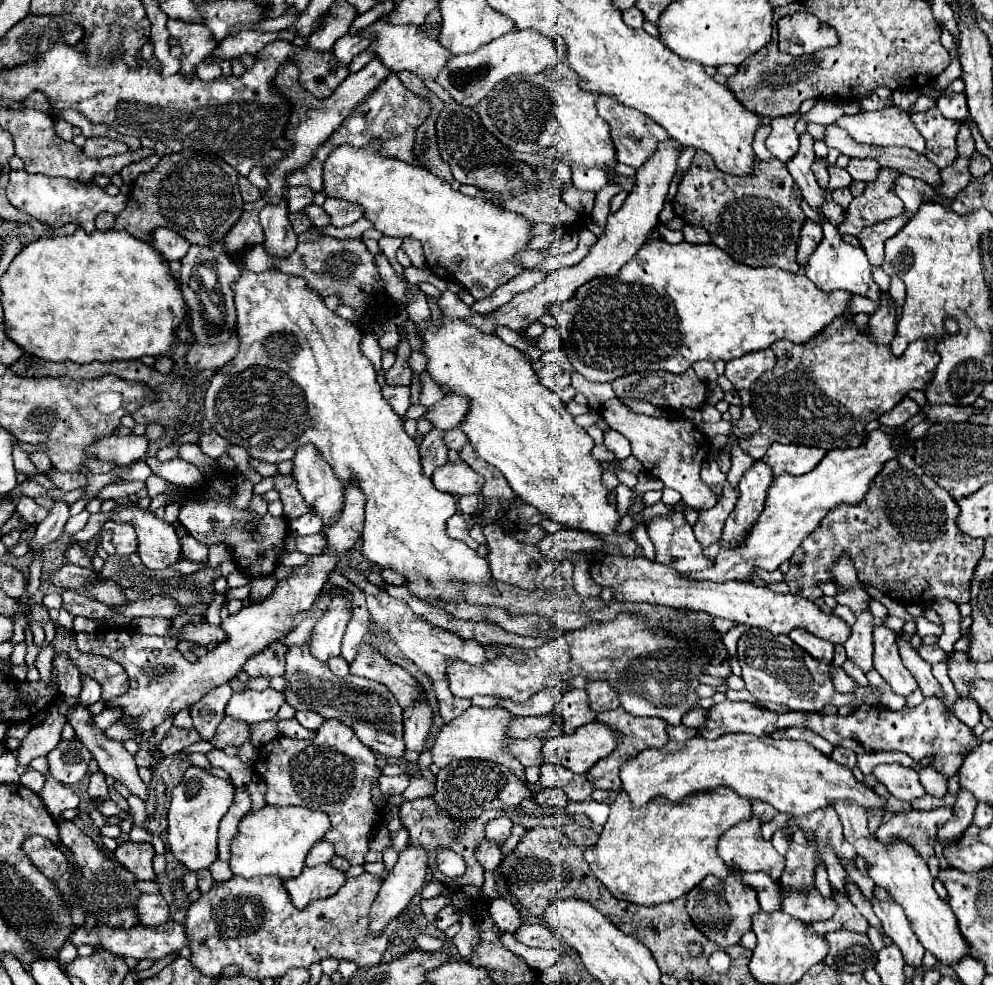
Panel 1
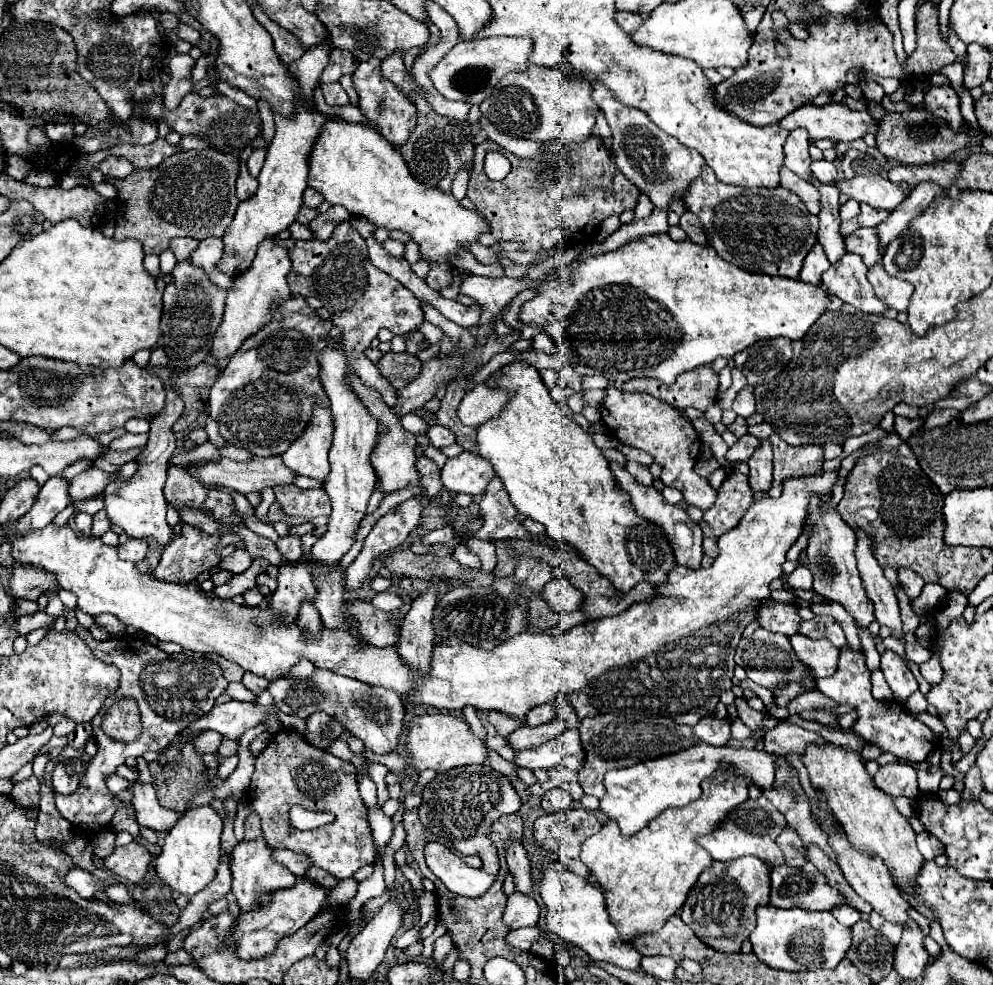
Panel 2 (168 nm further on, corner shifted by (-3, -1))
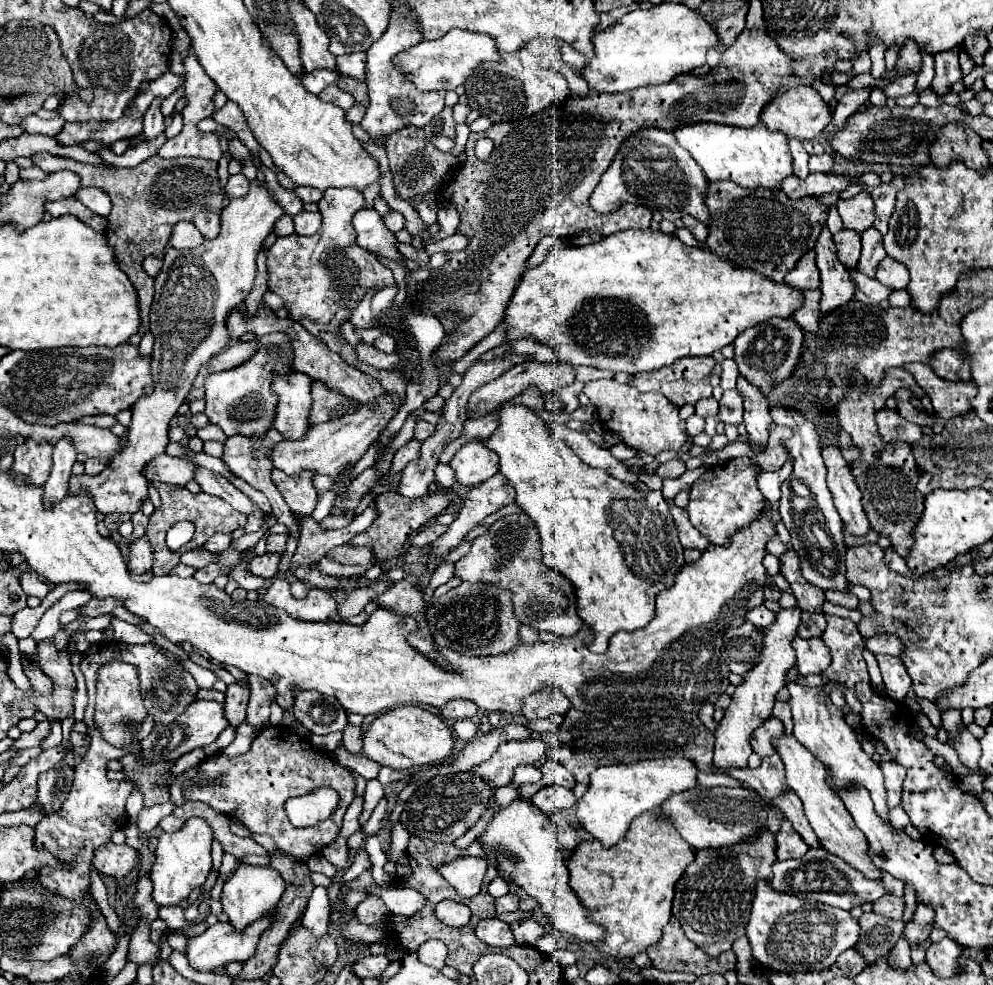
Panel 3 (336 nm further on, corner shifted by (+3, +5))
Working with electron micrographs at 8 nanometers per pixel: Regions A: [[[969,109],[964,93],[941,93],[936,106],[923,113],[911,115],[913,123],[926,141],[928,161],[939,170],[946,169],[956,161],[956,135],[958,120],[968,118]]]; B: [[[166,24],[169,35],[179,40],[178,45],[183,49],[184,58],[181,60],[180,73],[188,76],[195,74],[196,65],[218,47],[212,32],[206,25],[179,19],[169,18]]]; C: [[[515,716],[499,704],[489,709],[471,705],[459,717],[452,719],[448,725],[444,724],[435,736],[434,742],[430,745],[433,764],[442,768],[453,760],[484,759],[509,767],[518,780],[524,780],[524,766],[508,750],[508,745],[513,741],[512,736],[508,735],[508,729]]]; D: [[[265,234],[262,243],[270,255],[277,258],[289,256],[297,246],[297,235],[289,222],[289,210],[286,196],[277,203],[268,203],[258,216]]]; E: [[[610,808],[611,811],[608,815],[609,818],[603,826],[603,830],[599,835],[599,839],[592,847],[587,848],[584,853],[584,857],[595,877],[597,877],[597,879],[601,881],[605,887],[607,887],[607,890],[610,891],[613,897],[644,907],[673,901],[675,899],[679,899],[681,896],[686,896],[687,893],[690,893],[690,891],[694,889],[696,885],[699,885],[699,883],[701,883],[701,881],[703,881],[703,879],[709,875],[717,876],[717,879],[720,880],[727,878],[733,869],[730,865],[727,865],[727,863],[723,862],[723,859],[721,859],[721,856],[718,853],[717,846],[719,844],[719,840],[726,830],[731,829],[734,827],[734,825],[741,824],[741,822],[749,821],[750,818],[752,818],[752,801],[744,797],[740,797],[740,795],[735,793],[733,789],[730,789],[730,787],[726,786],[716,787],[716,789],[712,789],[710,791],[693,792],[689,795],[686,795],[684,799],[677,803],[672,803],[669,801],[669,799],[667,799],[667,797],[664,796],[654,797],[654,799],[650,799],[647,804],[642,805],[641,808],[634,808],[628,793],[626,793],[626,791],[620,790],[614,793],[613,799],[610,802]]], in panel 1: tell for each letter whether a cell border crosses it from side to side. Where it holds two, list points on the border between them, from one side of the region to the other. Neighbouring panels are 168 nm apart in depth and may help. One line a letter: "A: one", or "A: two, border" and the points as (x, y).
A: two, border (936, 106), (935, 108), (942, 116), (957, 120)
B: one
C: one
D: one
E: one

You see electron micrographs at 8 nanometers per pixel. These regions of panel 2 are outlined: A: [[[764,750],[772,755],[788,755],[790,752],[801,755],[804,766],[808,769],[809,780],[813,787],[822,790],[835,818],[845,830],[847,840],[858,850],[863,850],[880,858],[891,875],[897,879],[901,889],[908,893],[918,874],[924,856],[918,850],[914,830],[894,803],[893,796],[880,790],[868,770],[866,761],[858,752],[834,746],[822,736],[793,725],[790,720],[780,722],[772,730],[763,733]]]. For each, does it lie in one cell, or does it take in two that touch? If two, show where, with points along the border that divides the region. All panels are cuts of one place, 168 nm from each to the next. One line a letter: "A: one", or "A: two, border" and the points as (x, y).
A: two, border (824, 741), (808, 742), (803, 749), (802, 755)

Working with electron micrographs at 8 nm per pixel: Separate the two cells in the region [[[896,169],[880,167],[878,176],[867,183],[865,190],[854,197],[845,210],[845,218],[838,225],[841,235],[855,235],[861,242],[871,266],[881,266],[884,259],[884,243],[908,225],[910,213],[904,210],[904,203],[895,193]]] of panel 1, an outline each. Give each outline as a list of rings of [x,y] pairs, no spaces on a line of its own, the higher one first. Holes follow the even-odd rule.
[[[880,167],[878,176],[870,183],[867,183],[865,190],[858,197],[854,197],[851,204],[845,210],[845,218],[838,225],[841,235],[859,235],[863,228],[880,223],[881,221],[889,220],[904,212],[904,203],[897,197],[895,193],[895,180],[899,177],[896,169]]]
[[[904,210],[903,213],[891,217],[889,220],[863,228],[863,231],[859,235],[856,235],[861,242],[867,258],[869,258],[871,266],[882,265],[885,241],[892,238],[901,229],[904,229],[905,225],[908,225],[909,218],[910,213]]]

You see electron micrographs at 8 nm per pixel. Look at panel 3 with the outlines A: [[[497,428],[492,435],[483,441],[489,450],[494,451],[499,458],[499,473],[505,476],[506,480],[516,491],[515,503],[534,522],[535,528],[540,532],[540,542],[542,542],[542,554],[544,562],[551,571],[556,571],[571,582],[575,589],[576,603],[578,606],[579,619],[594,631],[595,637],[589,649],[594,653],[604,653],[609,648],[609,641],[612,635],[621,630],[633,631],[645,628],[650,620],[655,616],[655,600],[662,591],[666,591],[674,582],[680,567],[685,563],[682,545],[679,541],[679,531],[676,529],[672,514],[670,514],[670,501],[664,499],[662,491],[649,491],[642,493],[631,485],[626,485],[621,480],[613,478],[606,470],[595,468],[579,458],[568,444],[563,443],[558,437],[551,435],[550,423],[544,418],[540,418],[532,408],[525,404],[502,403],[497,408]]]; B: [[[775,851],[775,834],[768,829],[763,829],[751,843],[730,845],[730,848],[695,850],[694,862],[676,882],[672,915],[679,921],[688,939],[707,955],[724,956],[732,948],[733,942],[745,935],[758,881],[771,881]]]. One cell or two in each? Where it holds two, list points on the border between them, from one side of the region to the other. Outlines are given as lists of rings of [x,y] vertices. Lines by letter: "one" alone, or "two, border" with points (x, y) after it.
A: one
B: one

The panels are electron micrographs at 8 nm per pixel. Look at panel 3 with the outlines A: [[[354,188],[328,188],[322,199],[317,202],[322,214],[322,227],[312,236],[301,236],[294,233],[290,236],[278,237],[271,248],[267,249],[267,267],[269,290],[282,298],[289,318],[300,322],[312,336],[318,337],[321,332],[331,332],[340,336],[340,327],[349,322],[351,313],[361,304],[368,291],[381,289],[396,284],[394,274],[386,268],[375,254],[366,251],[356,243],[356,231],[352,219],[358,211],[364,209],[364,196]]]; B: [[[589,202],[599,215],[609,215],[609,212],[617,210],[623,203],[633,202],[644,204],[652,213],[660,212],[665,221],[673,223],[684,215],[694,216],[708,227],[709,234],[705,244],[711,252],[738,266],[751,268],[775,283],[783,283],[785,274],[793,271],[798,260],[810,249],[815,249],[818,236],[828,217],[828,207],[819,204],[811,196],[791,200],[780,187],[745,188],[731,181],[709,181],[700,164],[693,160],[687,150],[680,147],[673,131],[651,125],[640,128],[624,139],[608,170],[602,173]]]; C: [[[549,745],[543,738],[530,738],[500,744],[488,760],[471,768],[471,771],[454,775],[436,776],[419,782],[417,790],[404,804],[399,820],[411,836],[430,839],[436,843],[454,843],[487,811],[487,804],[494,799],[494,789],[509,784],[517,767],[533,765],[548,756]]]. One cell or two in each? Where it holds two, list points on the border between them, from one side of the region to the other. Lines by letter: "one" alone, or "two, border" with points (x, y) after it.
A: one
B: two, border (708, 180), (704, 192), (704, 204), (710, 219), (707, 225)
C: two, border (470, 771), (488, 782), (493, 789)

